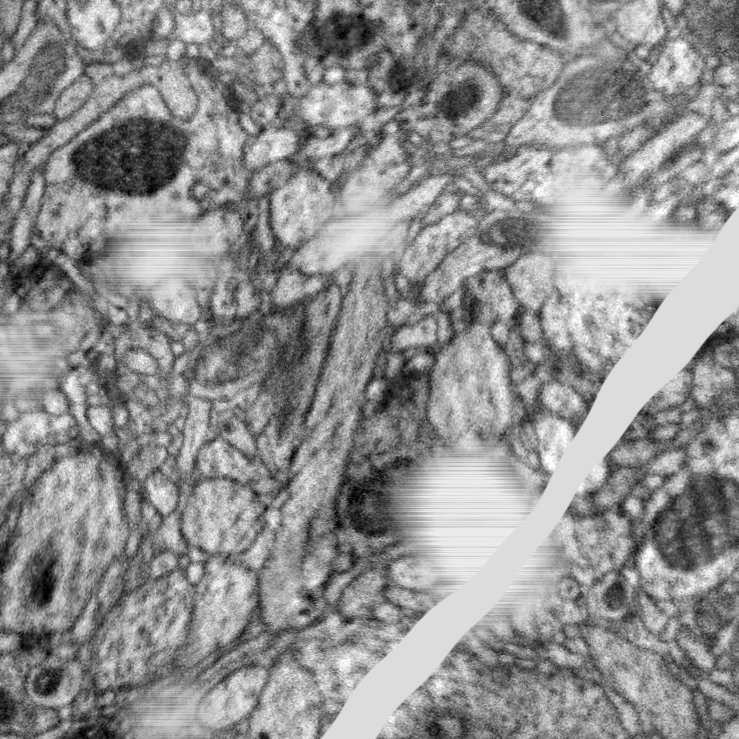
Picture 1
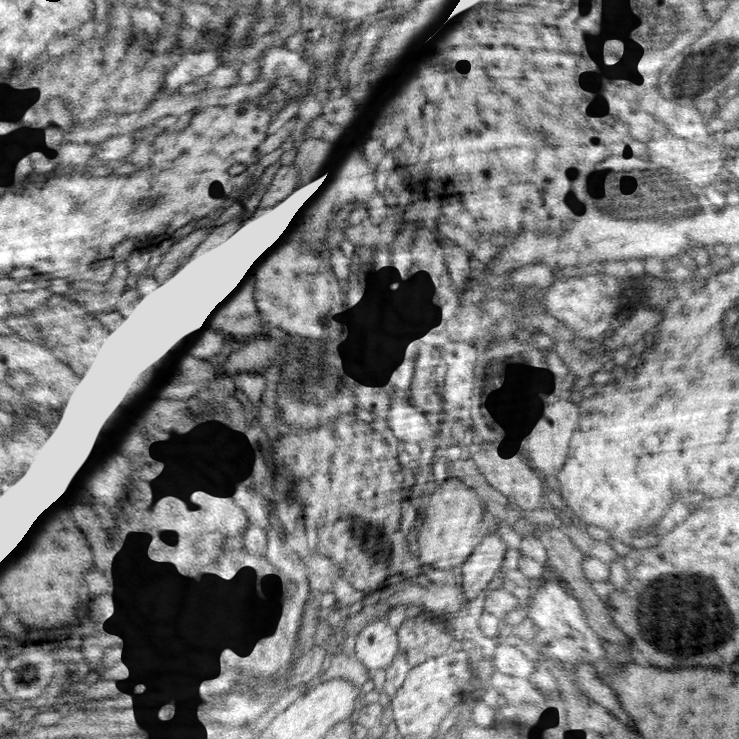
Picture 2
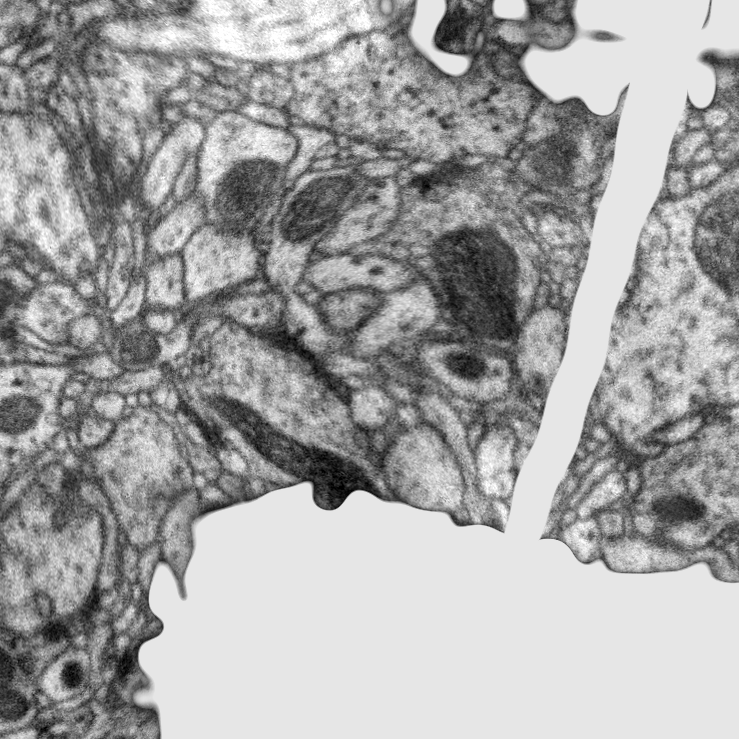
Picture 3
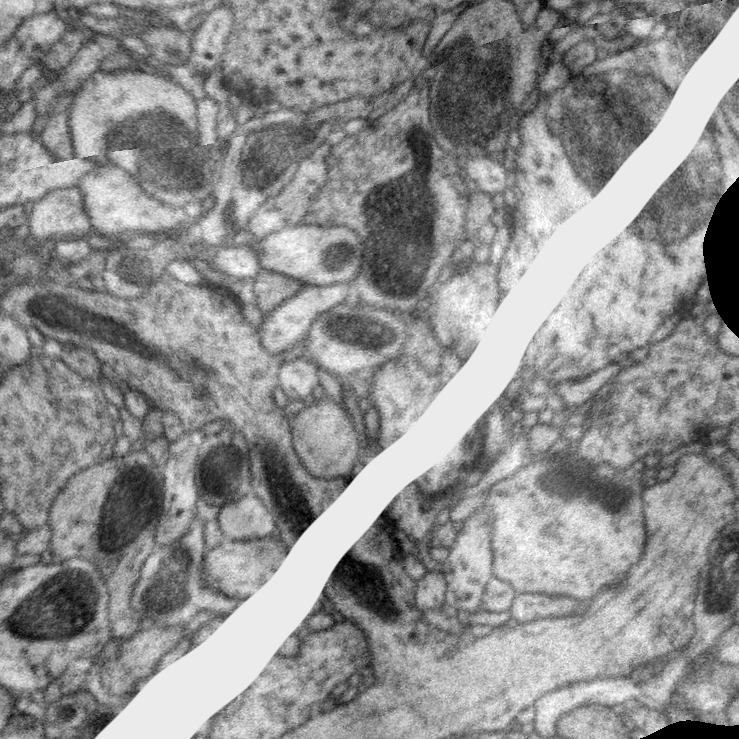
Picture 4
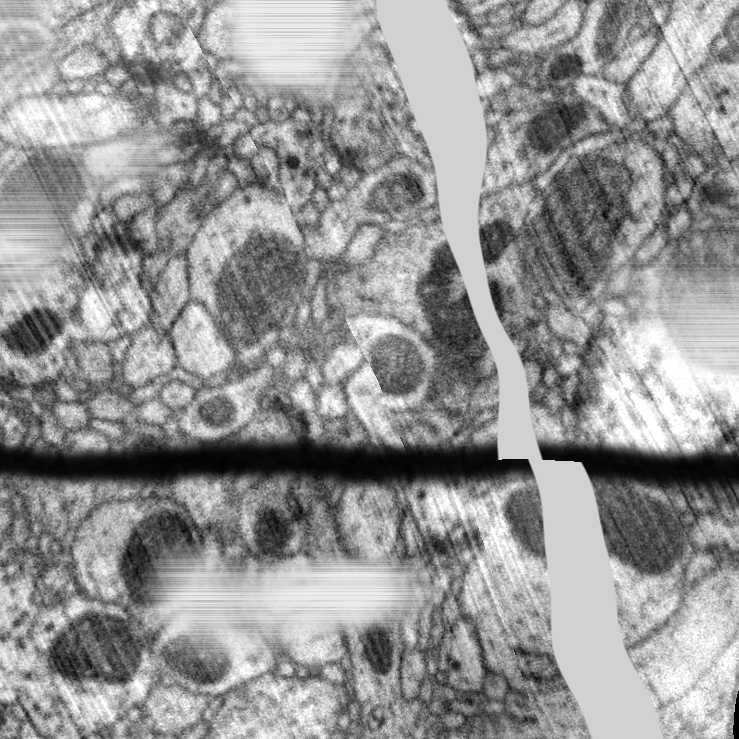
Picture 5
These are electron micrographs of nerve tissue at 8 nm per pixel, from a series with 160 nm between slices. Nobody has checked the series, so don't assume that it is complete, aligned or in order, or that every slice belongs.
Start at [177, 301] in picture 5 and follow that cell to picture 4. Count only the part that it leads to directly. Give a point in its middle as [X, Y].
[56, 138]

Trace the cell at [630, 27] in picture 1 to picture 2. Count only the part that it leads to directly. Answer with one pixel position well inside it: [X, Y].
[699, 164]

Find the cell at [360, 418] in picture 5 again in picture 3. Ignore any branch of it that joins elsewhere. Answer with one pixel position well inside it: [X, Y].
[337, 273]

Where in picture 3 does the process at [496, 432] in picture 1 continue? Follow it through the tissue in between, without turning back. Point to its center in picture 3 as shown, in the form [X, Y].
[427, 477]

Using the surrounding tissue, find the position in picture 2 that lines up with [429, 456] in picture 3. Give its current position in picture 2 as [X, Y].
[442, 529]

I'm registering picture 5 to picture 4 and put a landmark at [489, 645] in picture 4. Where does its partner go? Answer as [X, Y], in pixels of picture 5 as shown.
[473, 734]

